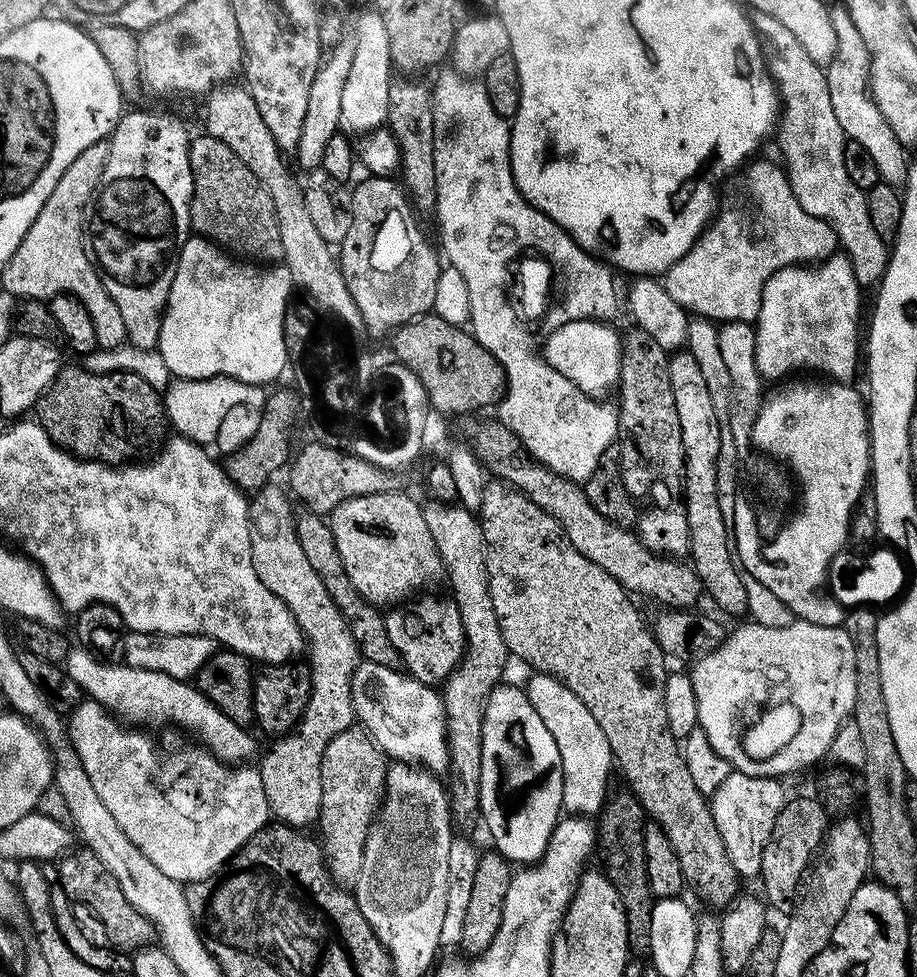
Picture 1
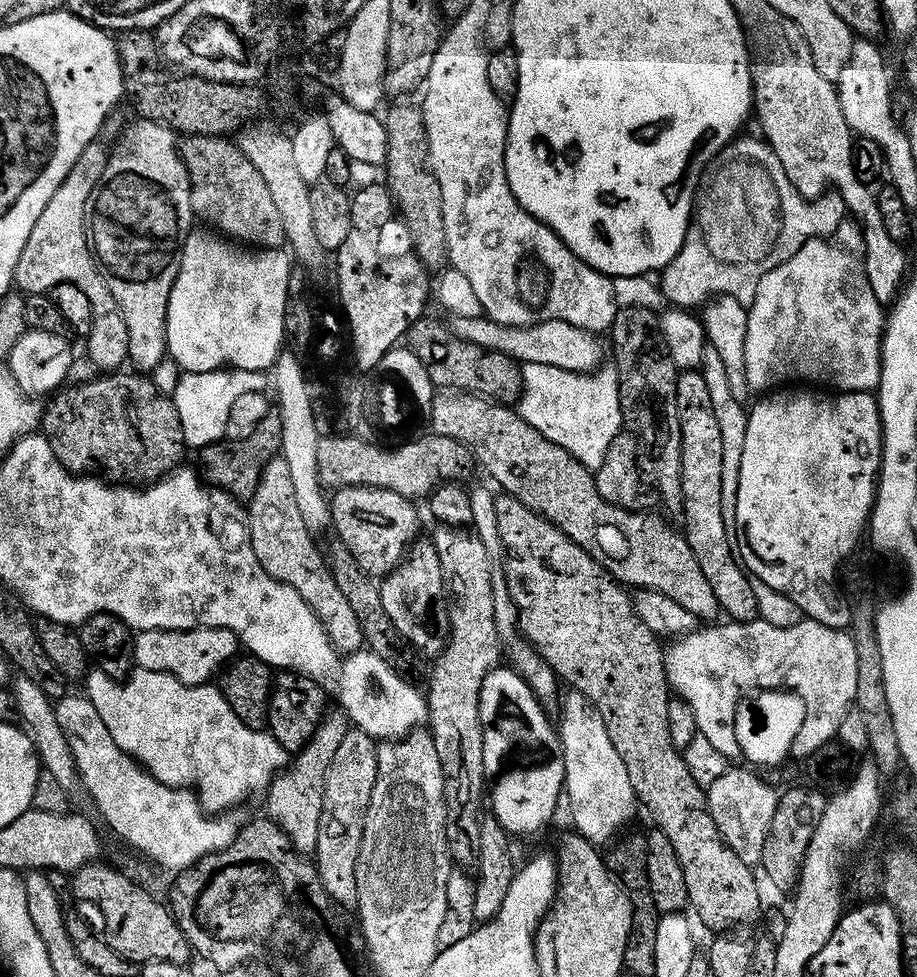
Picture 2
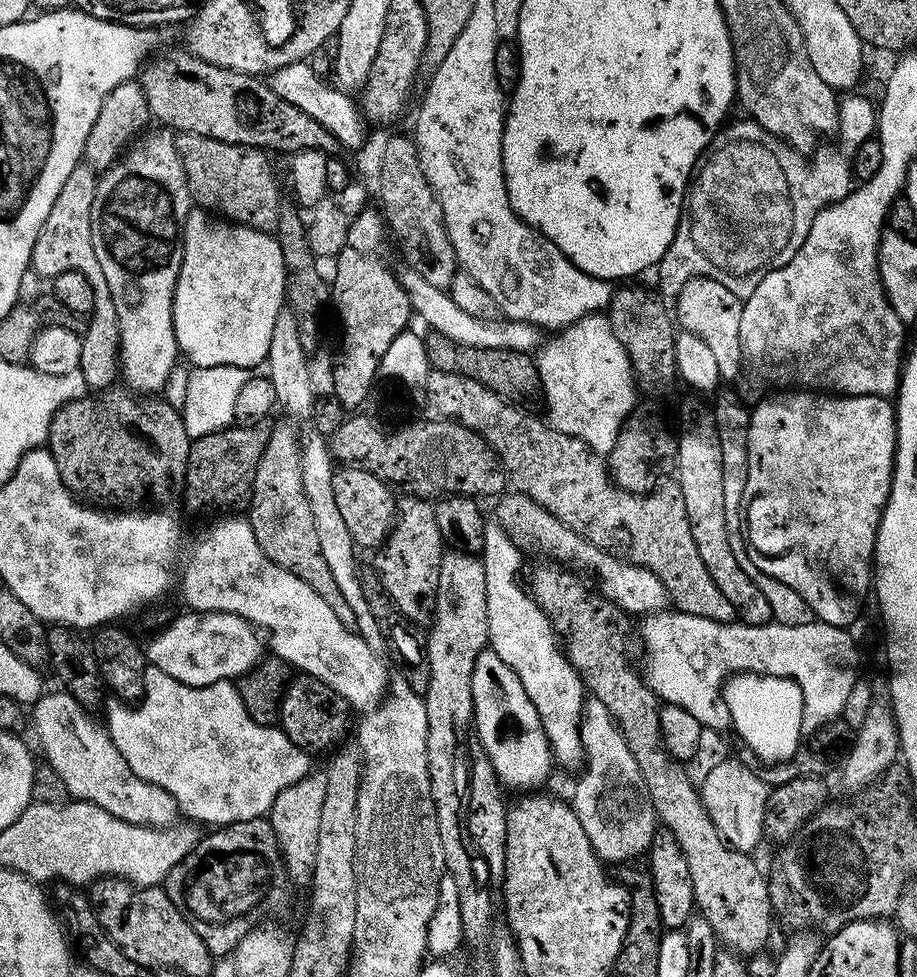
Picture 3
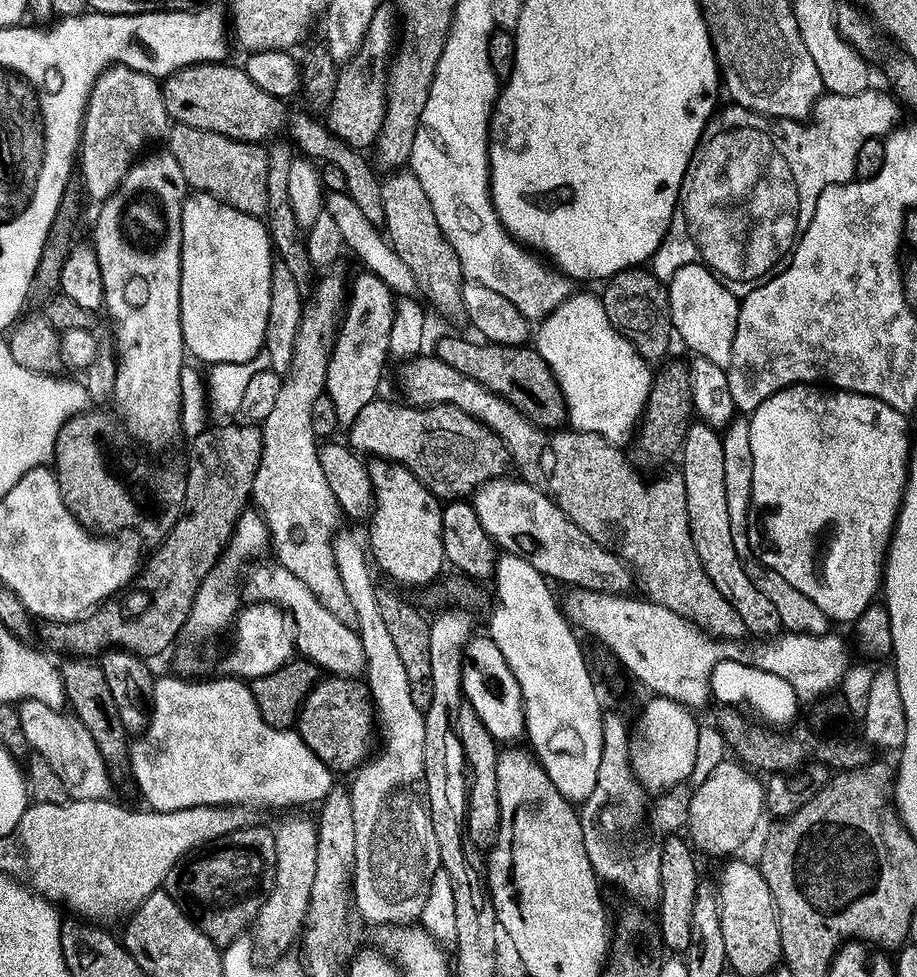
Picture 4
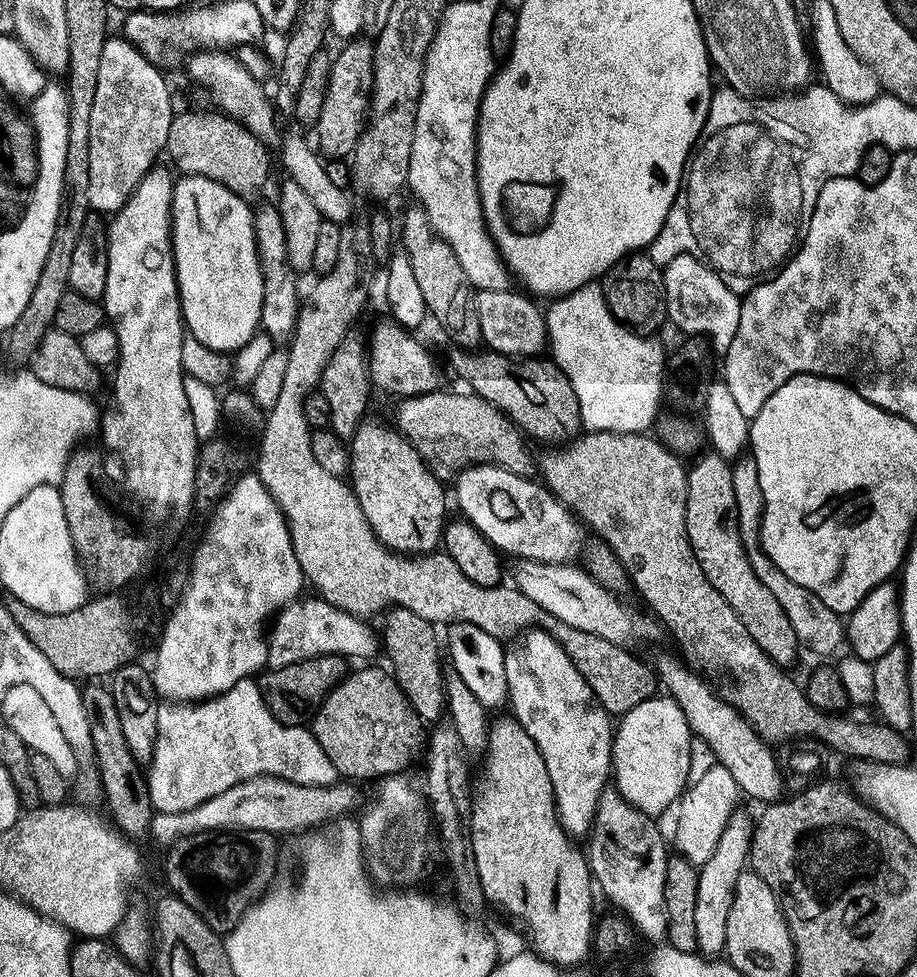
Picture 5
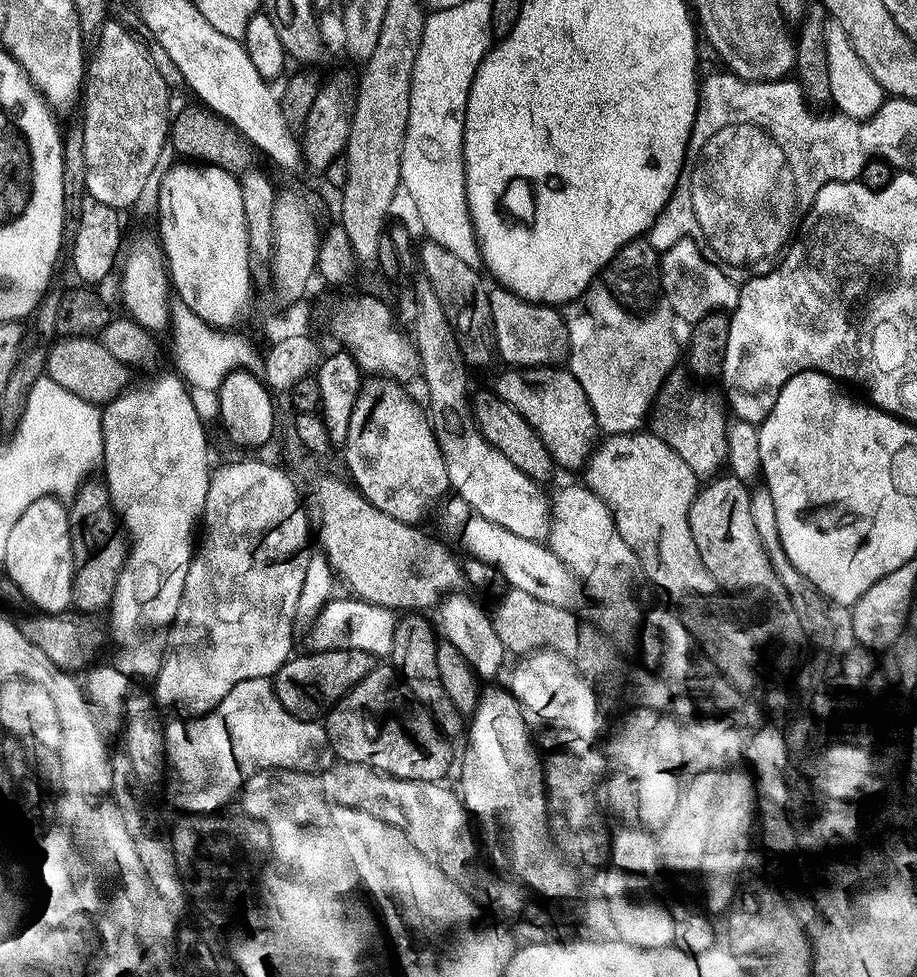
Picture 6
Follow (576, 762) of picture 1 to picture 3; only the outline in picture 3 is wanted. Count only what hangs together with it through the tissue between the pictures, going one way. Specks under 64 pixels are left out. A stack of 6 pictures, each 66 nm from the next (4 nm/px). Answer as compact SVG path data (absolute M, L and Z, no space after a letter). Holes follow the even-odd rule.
M589 699L584 706L584 718L580 726L580 737L586 763L579 773L580 781L576 784L576 793L570 797L573 812L578 822L582 822L582 830L590 840L590 846L596 856L605 865L624 864L636 855L647 853L650 842L654 838L658 827L658 817L654 806L648 797L642 774L638 770L638 762L634 762L634 754L630 754L630 746L626 746L626 738L613 720L612 715L602 706L602 702Z

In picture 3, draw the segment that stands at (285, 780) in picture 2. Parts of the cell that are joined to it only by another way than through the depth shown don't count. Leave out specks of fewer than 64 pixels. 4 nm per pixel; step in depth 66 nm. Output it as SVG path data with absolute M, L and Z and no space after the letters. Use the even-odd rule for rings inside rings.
M313 771L303 776L294 786L286 786L274 798L272 809L266 819L276 835L276 844L280 847L282 868L296 884L311 885L314 874L314 862L318 854L318 822L322 822L322 798L326 798L326 778L324 772Z

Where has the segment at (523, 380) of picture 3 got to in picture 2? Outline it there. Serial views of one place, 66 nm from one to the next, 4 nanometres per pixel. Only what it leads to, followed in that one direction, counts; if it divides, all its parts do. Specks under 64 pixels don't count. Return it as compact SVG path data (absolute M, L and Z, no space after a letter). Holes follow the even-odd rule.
M421 318L412 323L408 329L406 337L407 343L416 352L421 362L425 364L425 370L431 373L432 381L436 386L444 386L447 380L452 380L451 387L462 392L474 392L477 396L491 398L499 403L509 406L515 405L519 401L522 391L522 381L520 379L521 365L504 353L485 351L482 346L471 344L452 334L447 323L439 324L436 320Z

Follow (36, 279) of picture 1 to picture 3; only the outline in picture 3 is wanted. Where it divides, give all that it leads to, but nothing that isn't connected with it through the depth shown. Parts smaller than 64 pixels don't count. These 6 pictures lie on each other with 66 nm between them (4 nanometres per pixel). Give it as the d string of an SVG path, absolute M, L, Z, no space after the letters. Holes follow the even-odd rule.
M81 162L70 170L70 178L62 182L62 190L58 198L54 198L54 206L50 206L50 214L46 214L46 222L42 222L42 230L34 242L31 271L40 276L55 278L58 274L77 272L90 282L94 290L94 306L89 313L85 330L81 335L82 354L79 371L89 391L104 391L115 385L119 377L119 355L121 330L118 328L118 314L114 307L113 295L107 285L106 274L102 274L102 266L98 266L98 258L94 254L94 238L90 238L90 210L94 206L96 181L98 172L87 162Z

